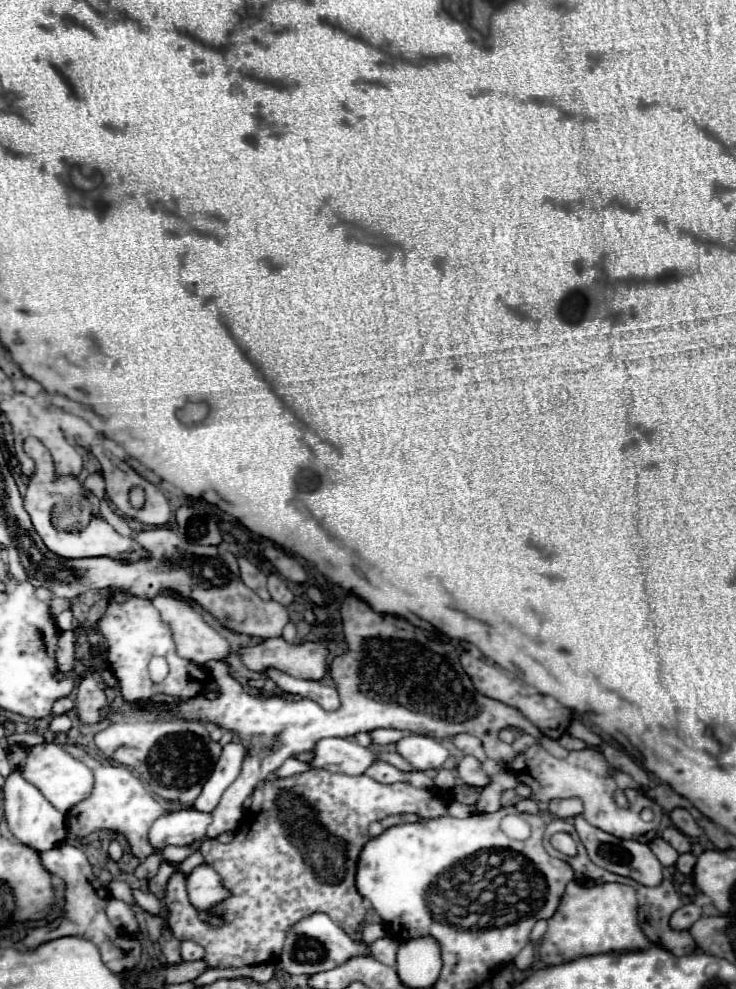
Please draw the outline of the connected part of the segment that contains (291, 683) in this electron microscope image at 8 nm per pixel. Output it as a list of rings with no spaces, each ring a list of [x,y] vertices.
[[[267,670],[265,674],[283,692],[297,694],[297,696],[303,696],[303,698],[309,698],[309,700],[315,700],[325,710],[337,710],[339,708],[339,696],[337,696],[337,690],[333,686],[327,686],[323,682],[299,680],[299,678],[293,678],[293,676],[285,674],[285,672],[279,672],[279,670]]]

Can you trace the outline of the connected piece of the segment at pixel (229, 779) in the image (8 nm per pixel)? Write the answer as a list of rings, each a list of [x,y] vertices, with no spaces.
[[[231,742],[231,744],[223,746],[219,762],[215,764],[215,770],[213,770],[211,778],[203,784],[203,790],[201,790],[199,798],[193,802],[193,808],[201,810],[201,812],[211,812],[217,806],[221,794],[239,776],[245,752],[247,750],[245,750],[245,746],[241,742]]]

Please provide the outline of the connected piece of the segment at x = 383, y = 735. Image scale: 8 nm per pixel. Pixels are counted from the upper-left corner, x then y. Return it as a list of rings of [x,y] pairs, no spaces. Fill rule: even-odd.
[[[373,730],[369,736],[375,744],[385,746],[385,744],[395,744],[397,740],[401,740],[405,736],[405,732],[401,732],[401,730]]]

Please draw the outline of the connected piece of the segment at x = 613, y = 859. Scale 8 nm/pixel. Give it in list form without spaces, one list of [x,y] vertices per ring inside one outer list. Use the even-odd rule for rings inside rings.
[[[583,816],[575,818],[575,830],[577,830],[581,842],[585,844],[589,858],[599,868],[605,868],[605,870],[621,874],[621,876],[629,876],[629,878],[637,880],[639,884],[645,884],[645,886],[657,886],[661,882],[663,866],[661,866],[661,862],[657,860],[657,856],[651,852],[651,848],[647,844],[637,842],[637,840],[623,840],[623,838],[617,838],[613,834],[607,834],[603,830],[591,826]]]

